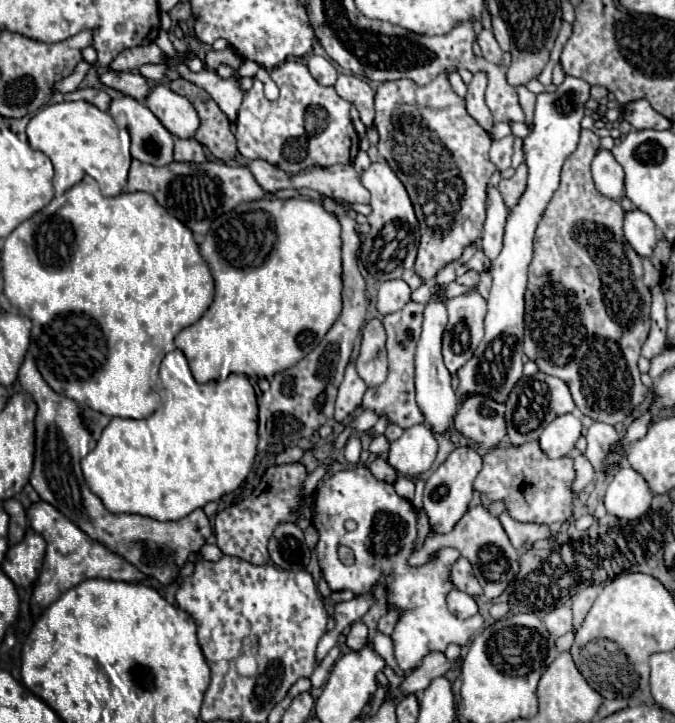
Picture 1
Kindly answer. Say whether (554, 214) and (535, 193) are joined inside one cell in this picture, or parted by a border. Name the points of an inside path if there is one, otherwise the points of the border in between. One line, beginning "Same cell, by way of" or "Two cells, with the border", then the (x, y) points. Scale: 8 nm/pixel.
Two cells, with the border (533, 248), (538, 222), (542, 219), (546, 206), (548, 206), (552, 196), (559, 188), (563, 165)

